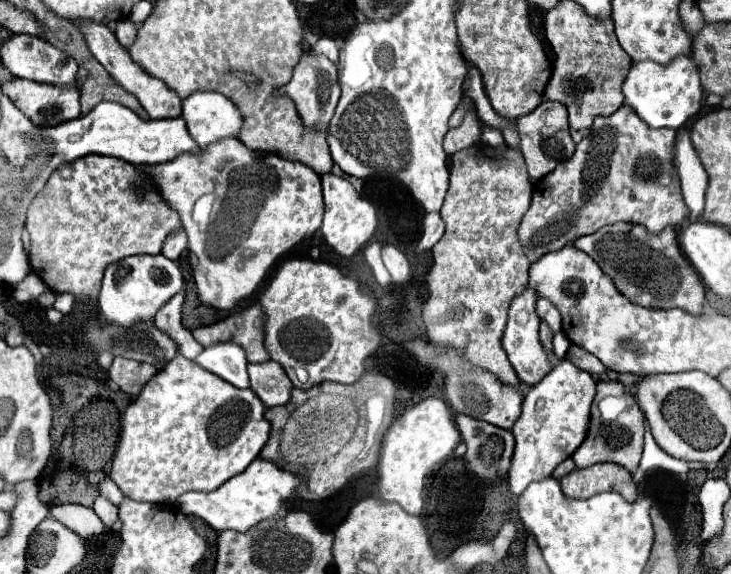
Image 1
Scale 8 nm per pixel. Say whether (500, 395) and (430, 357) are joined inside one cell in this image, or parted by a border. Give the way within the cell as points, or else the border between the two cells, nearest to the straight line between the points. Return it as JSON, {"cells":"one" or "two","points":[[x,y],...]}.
{"cells":"one","points":[[490,389]]}

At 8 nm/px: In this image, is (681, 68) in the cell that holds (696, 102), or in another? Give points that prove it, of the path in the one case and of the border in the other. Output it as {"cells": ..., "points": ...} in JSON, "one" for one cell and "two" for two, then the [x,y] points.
{"cells":"one","points":[[693,77],[688,63]]}

